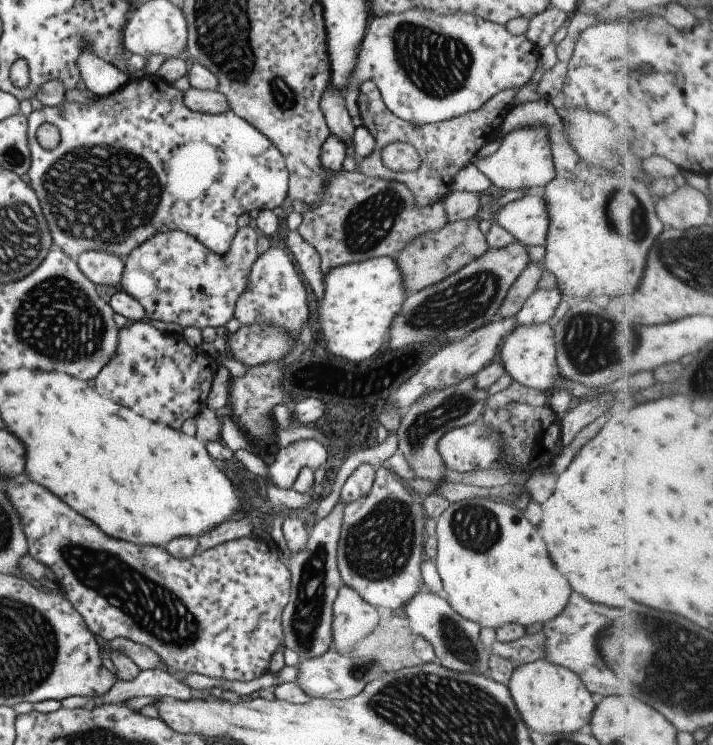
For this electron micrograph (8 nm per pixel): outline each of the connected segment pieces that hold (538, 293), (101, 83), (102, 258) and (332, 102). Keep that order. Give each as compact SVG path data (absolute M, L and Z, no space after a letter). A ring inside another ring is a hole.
M558 286L551 290L538 289L534 291L526 299L522 310L516 313L516 326L522 327L548 322L552 318L554 310L565 299Z
M84 48L76 64L80 70L83 86L92 90L96 96L108 96L120 90L129 81L128 74L106 62L104 58L96 56L90 48Z
M90 250L82 252L76 259L78 268L84 272L84 276L93 282L95 286L116 286L121 282L121 276L125 269L125 261L102 250Z
M328 83L322 98L320 98L320 110L328 124L328 128L340 142L346 142L346 146L351 144L355 127L352 118L344 104L345 92L334 90Z

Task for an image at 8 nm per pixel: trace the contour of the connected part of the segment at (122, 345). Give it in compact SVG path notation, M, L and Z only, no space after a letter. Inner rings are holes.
M143 319L120 328L116 354L110 358L108 364L104 364L104 368L94 378L94 390L104 398L131 408L152 422L159 422L174 430L180 430L186 420L194 418L198 412L202 412L207 407L206 400L218 368L216 358L210 356L201 347L192 348L188 346L182 335L165 334L156 329L149 320Z

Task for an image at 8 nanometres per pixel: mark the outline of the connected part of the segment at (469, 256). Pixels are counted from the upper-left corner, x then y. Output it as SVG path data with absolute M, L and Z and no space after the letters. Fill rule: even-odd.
M469 218L458 222L447 222L446 226L442 226L436 232L428 232L424 236L414 238L404 250L400 251L400 254L394 255L394 262L402 272L402 282L406 290L419 291L458 272L488 249L486 236L480 230L478 219Z

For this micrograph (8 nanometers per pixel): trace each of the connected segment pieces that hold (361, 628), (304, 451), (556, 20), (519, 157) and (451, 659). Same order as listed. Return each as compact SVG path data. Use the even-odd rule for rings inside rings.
M342 581L333 604L332 642L336 650L350 654L360 640L374 632L378 620L378 610Z
M312 438L292 442L285 448L276 449L276 458L272 464L268 464L268 480L282 488L293 489L296 477L304 466L318 470L325 466L328 452L326 448Z
M556 7L548 8L529 20L529 27L525 35L537 49L541 49L551 41L552 36L560 27L568 23L570 17L571 14Z
M517 122L508 127L498 150L486 157L474 156L471 163L483 172L494 186L508 191L541 191L550 180L554 180L556 170L550 146L551 132L542 122Z
M422 588L410 602L402 607L400 612L403 616L408 617L410 630L416 636L422 636L422 638L426 638L426 642L432 644L438 660L444 667L458 672L489 676L489 648L480 639L480 626L476 622L460 616L441 594L434 594L434 592L428 592Z

